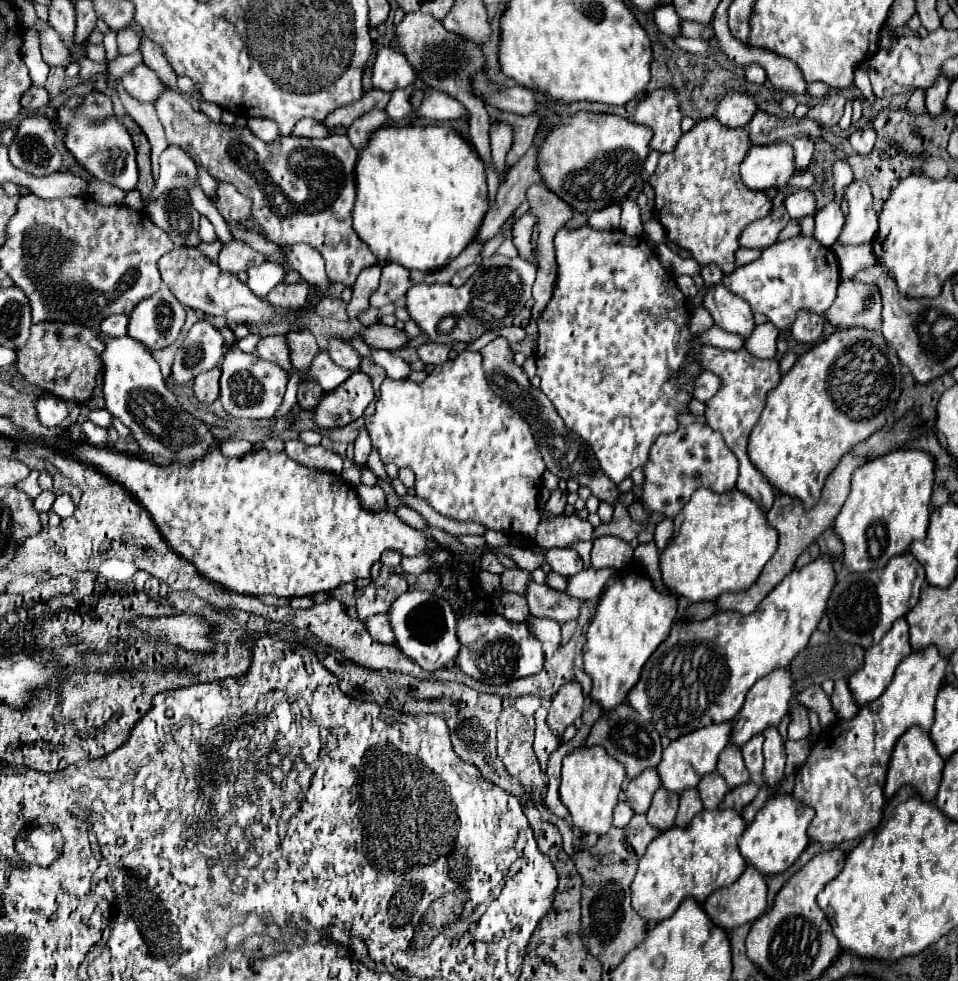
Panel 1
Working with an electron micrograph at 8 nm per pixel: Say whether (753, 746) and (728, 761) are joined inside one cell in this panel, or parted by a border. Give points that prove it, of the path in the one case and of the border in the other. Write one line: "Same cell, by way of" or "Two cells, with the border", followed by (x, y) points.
Two cells, with the border (740, 747), (743, 755), (743, 760), (745, 761), (745, 766), (754, 777)

